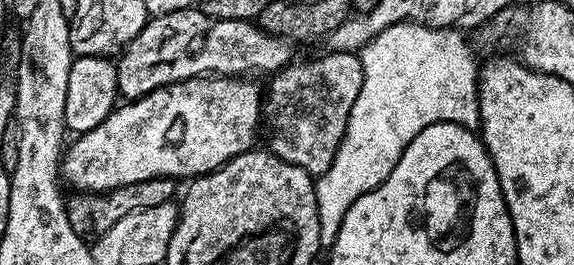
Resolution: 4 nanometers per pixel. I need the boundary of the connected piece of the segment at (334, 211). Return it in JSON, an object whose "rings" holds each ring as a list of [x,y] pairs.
{"rings":[[[403,21],[401,25],[388,25],[386,27],[386,31],[382,31],[377,37],[374,38],[373,41],[370,43],[366,43],[364,45],[364,48],[359,50],[358,56],[360,58],[360,62],[362,63],[362,75],[364,78],[362,79],[362,91],[358,91],[358,99],[354,99],[354,107],[350,107],[350,119],[348,120],[348,123],[346,125],[346,135],[342,139],[342,143],[340,144],[340,147],[336,154],[334,155],[334,163],[330,165],[328,170],[325,173],[319,174],[315,178],[316,183],[316,198],[318,199],[318,219],[320,220],[320,243],[321,246],[324,247],[331,247],[334,243],[336,236],[338,235],[340,228],[342,227],[342,221],[344,219],[344,216],[348,211],[350,211],[350,207],[354,203],[356,199],[361,197],[362,195],[366,195],[370,192],[371,189],[376,189],[378,186],[381,185],[382,182],[390,175],[390,171],[394,171],[394,167],[398,163],[398,159],[402,159],[402,151],[406,151],[406,147],[411,143],[414,138],[416,138],[417,135],[419,135],[422,130],[424,130],[426,127],[430,127],[434,123],[442,123],[443,121],[449,121],[450,123],[454,123],[455,125],[461,125],[463,129],[471,129],[473,131],[479,130],[480,127],[480,69],[478,68],[478,61],[476,65],[476,57],[474,54],[472,54],[473,46],[470,44],[468,46],[468,41],[463,32],[461,30],[453,27],[450,29],[429,29],[427,25],[418,25],[414,21]]]}

